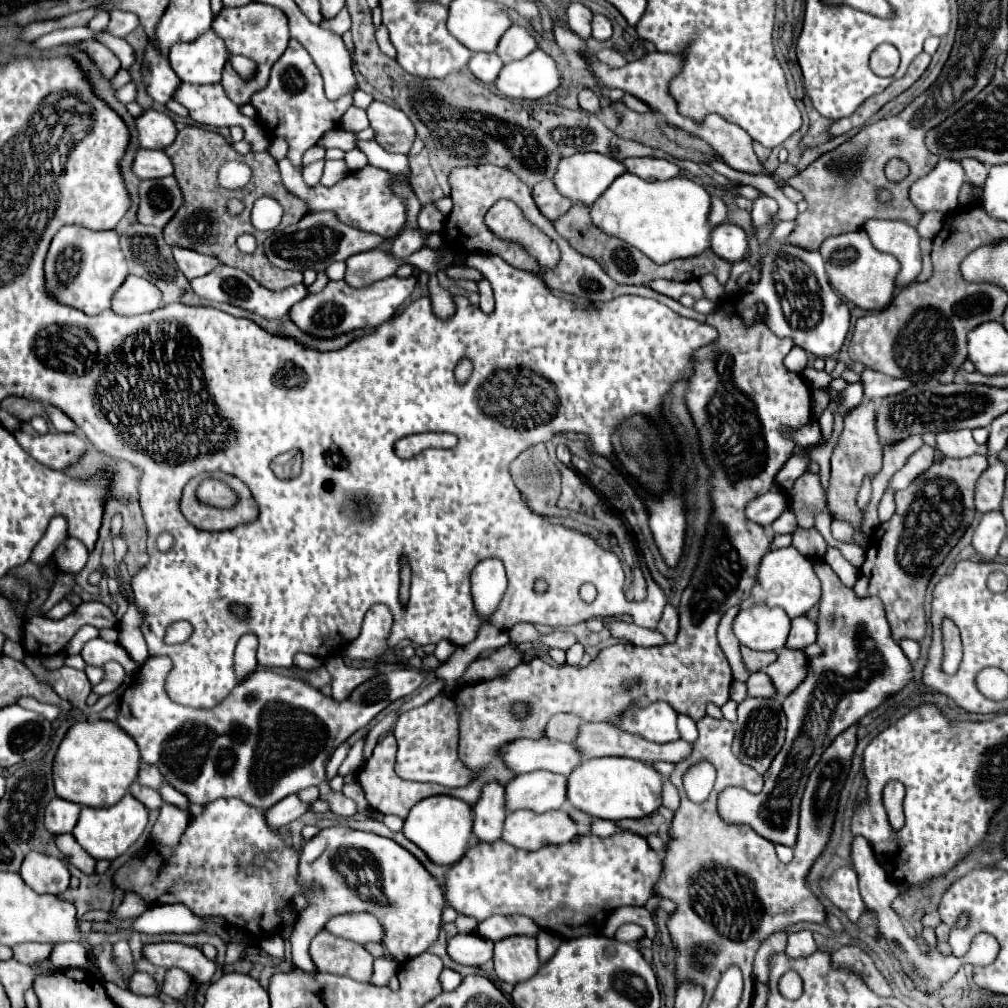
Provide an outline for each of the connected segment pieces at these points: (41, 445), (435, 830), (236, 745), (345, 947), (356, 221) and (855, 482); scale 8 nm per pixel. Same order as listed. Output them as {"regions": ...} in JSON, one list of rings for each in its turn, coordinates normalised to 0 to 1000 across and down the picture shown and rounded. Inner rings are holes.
{"regions":[[[[25,428],[14,430],[17,439],[39,459],[64,465],[74,459],[84,447],[84,434],[80,430],[45,430],[45,432],[27,432]]],[[[432,789],[416,795],[402,813],[400,826],[406,834],[410,834],[432,858],[449,858],[457,852],[457,848],[463,844],[465,830],[467,830],[467,818],[469,818],[469,803],[459,797],[457,793],[443,791],[443,789]]],[[[160,650],[148,652],[140,660],[134,678],[126,682],[120,691],[118,709],[114,715],[134,733],[140,745],[140,753],[158,761],[160,769],[170,781],[186,789],[186,793],[195,799],[203,799],[217,791],[237,791],[255,803],[267,803],[281,791],[314,779],[318,783],[320,795],[326,795],[330,799],[330,807],[338,811],[354,809],[354,797],[340,787],[326,785],[326,777],[322,775],[322,759],[326,749],[346,729],[360,723],[370,711],[374,711],[386,697],[404,691],[404,688],[410,688],[420,678],[420,668],[412,664],[376,666],[368,676],[356,680],[342,695],[334,697],[332,693],[322,691],[316,684],[301,676],[293,676],[265,664],[255,664],[251,670],[247,670],[245,678],[231,682],[229,689],[225,689],[215,701],[191,703],[170,695],[164,686],[170,658],[168,652]]],[[[318,922],[309,934],[309,951],[318,965],[342,967],[358,975],[366,975],[370,947],[356,936],[338,932]]],[[[285,156],[281,160],[277,160],[277,170],[279,170],[281,184],[291,193],[303,197],[305,203],[307,203],[307,209],[330,207],[340,221],[354,225],[358,229],[364,229],[364,231],[374,231],[382,237],[390,237],[404,219],[402,199],[388,188],[388,180],[398,180],[398,182],[404,180],[398,174],[390,174],[390,172],[374,168],[370,164],[362,164],[360,168],[346,172],[340,180],[336,180],[330,186],[320,186],[320,184],[307,186],[299,176],[299,166],[291,166],[291,162],[287,162]]],[[[856,398],[852,404],[848,404],[838,412],[836,430],[832,432],[832,439],[828,441],[824,451],[824,477],[822,477],[822,491],[820,491],[822,505],[828,511],[828,515],[842,519],[854,531],[858,531],[854,521],[856,513],[848,495],[856,481],[856,475],[866,473],[874,467],[874,455],[876,455],[876,445],[868,426],[868,400]]]]}

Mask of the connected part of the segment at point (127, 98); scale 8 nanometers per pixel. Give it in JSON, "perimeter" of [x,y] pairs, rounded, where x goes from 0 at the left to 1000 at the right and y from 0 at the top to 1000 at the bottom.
{"perimeter":[[[130,80],[130,82],[126,82],[124,86],[120,86],[120,88],[118,88],[116,96],[118,96],[118,100],[120,100],[120,102],[130,102],[130,100],[134,100],[134,96],[136,96],[136,84],[134,84],[132,80]]]}

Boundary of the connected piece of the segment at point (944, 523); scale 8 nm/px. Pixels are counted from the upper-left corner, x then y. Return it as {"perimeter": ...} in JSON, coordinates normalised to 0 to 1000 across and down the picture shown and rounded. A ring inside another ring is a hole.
{"perimeter":[[[963,451],[957,455],[936,455],[936,459],[926,461],[922,467],[910,473],[910,477],[902,485],[888,491],[888,511],[892,511],[894,515],[884,515],[880,521],[868,525],[864,541],[860,545],[860,555],[854,563],[858,584],[854,588],[852,576],[846,584],[850,592],[872,592],[876,596],[888,638],[896,634],[906,634],[910,638],[916,636],[920,628],[920,614],[916,604],[920,580],[928,564],[951,539],[965,517],[967,481],[977,463],[979,453],[975,451]]]}

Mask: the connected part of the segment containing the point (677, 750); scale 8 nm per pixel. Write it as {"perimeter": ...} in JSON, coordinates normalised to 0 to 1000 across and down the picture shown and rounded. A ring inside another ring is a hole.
{"perimeter":[[[578,717],[576,721],[576,727],[570,735],[570,739],[578,745],[580,751],[628,751],[628,753],[634,753],[634,755],[640,755],[640,757],[650,757],[654,755],[672,757],[683,751],[687,746],[687,738],[677,733],[672,735],[652,738],[638,733],[636,729],[628,729],[628,727],[622,727],[606,717]]]}

